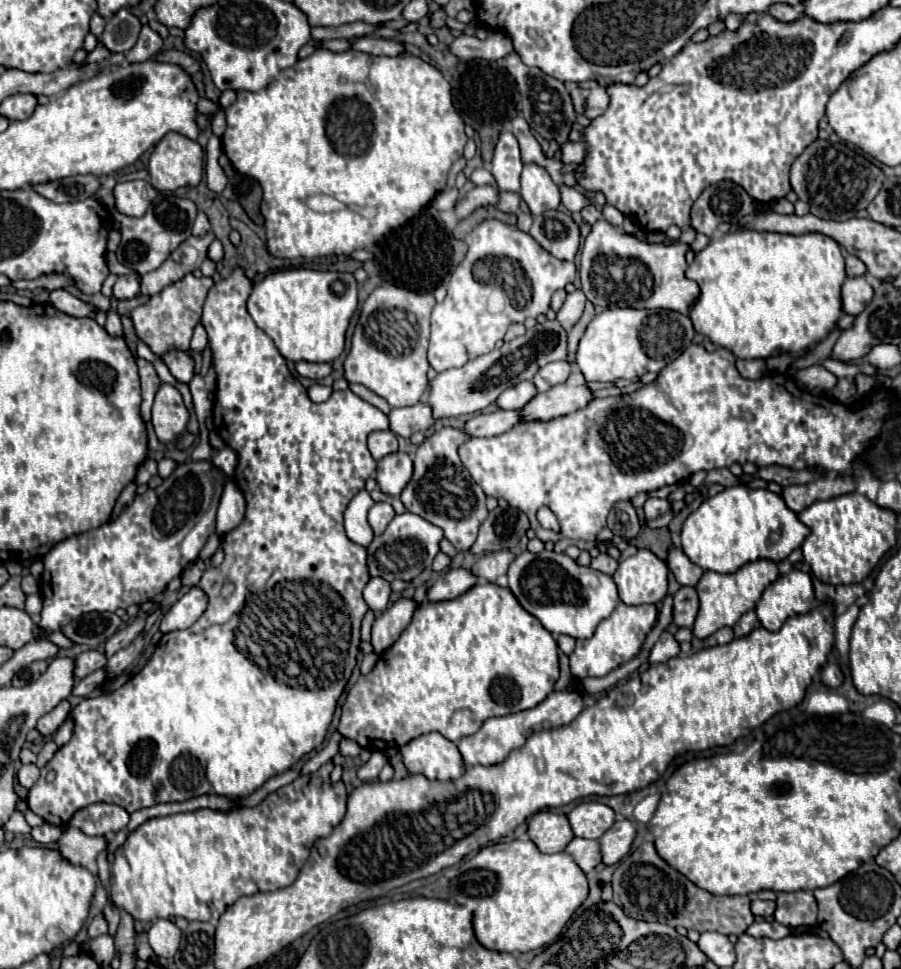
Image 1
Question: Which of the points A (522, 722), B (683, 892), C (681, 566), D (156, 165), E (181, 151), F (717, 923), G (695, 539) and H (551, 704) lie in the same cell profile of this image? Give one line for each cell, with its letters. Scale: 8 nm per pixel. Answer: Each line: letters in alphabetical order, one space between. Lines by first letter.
A H
B F
C
D E
G

